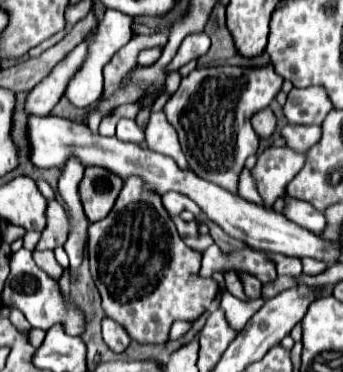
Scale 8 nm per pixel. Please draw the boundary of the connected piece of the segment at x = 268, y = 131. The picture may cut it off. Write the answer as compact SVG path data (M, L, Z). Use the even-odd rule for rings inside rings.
M264 109L264 111L254 113L252 119L250 119L250 123L252 123L254 131L260 137L264 137L264 139L268 139L274 133L274 129L276 129L276 117L274 117L274 113L270 109Z

